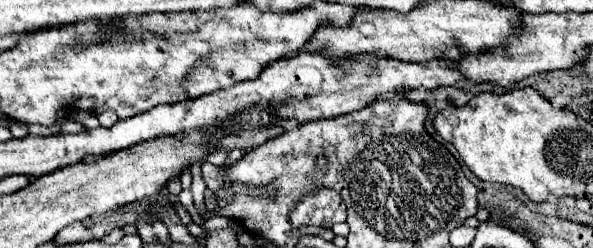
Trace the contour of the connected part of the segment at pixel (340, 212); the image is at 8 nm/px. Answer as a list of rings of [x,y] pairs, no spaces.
[[[318,188],[296,204],[296,208],[288,214],[288,222],[294,228],[308,224],[332,228],[336,222],[346,222],[346,204],[338,192],[330,188]]]

